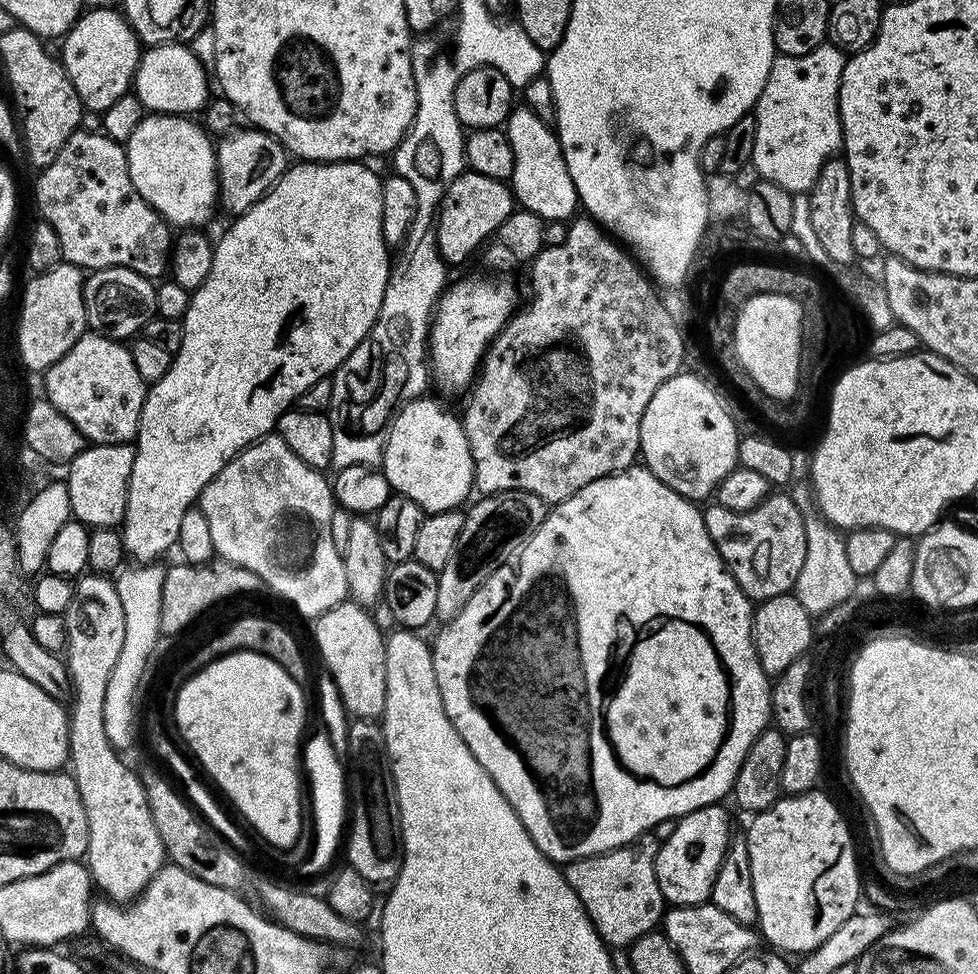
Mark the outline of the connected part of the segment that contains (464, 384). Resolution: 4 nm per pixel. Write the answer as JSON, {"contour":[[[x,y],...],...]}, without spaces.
{"contour":[[[485,275],[453,279],[440,295],[436,311],[432,313],[432,323],[428,325],[430,380],[434,388],[448,396],[459,397],[472,387],[485,350],[518,308],[516,288],[508,278],[491,280],[491,275]]]}

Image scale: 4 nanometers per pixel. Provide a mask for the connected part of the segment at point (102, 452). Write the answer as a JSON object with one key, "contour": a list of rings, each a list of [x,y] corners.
{"contour":[[[132,442],[85,446],[66,466],[68,472],[66,483],[70,494],[72,519],[80,521],[89,529],[119,529],[124,523],[126,498],[135,457],[136,445]]]}

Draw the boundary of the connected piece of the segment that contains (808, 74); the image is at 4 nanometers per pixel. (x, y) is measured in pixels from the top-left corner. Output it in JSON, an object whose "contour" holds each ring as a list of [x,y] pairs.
{"contour":[[[822,43],[818,50],[801,56],[777,55],[770,66],[766,86],[756,99],[754,117],[754,148],[750,163],[756,168],[757,177],[782,186],[790,193],[807,193],[814,186],[822,166],[841,151],[844,131],[840,125],[840,83],[846,54],[830,43]]]}

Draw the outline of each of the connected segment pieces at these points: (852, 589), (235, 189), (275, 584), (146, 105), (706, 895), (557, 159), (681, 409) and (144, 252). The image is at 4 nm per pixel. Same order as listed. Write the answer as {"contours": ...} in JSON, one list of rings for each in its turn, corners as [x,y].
{"contours":[[[[806,482],[804,484],[795,483],[791,487],[790,495],[793,502],[799,506],[800,512],[805,515],[804,525],[806,526],[807,540],[805,561],[792,592],[802,603],[802,606],[805,606],[808,613],[817,616],[833,608],[842,600],[855,595],[858,577],[851,569],[850,562],[847,561],[841,531],[833,527],[820,513],[813,512],[814,494],[811,485]]],[[[245,127],[245,132],[232,130],[215,145],[216,179],[220,182],[219,203],[239,214],[254,206],[268,193],[268,189],[284,175],[290,164],[289,153],[273,136],[255,127]]],[[[275,434],[263,436],[249,448],[243,448],[221,472],[212,479],[204,488],[204,493],[200,495],[198,506],[206,514],[206,522],[210,522],[210,534],[214,537],[214,546],[216,547],[216,556],[222,560],[229,560],[238,566],[246,566],[246,570],[254,570],[254,574],[260,576],[265,585],[268,584],[284,600],[289,600],[298,611],[304,616],[315,618],[321,616],[326,610],[334,606],[345,603],[348,596],[348,587],[346,586],[346,570],[344,569],[344,557],[341,549],[338,547],[338,536],[332,526],[332,513],[334,511],[334,497],[332,495],[332,486],[329,477],[319,468],[306,466],[286,442]]],[[[173,42],[171,44],[158,44],[152,47],[149,47],[147,51],[143,53],[140,57],[140,65],[136,67],[136,78],[134,81],[134,93],[137,99],[140,100],[141,106],[144,110],[147,110],[152,114],[196,114],[192,112],[199,113],[201,109],[209,103],[210,95],[208,96],[208,80],[210,84],[210,76],[204,73],[204,68],[206,68],[205,61],[199,60],[197,58],[195,51],[187,43],[184,42]]],[[[711,804],[679,817],[671,828],[672,833],[663,837],[656,855],[658,886],[664,899],[672,906],[707,904],[712,895],[714,878],[718,878],[718,866],[722,866],[722,858],[734,839],[732,820],[724,806]]],[[[516,106],[508,115],[506,131],[510,150],[514,154],[510,187],[515,203],[521,209],[540,216],[545,222],[571,221],[578,212],[578,197],[574,178],[570,178],[570,170],[566,170],[566,158],[562,154],[560,138],[556,135],[553,125],[542,122],[542,118],[534,114],[534,110]]],[[[681,374],[672,376],[650,398],[650,406],[646,406],[646,414],[642,414],[642,430],[640,431],[640,456],[643,463],[670,490],[682,494],[693,502],[701,502],[715,493],[716,487],[738,467],[738,446],[741,433],[736,432],[736,424],[730,413],[724,409],[720,396],[704,380],[696,376]]],[[[78,130],[74,134],[70,134],[70,138],[66,138],[64,145],[58,149],[58,158],[54,158],[54,162],[50,162],[45,168],[39,169],[37,176],[40,176],[36,180],[36,208],[40,211],[40,215],[38,215],[39,219],[48,223],[57,232],[58,240],[61,242],[61,254],[67,263],[74,264],[81,270],[129,268],[149,278],[163,277],[165,273],[169,271],[170,253],[174,239],[173,229],[170,227],[168,221],[161,218],[161,216],[149,206],[146,198],[142,198],[142,194],[138,194],[138,190],[130,178],[128,153],[123,143],[112,140],[111,137],[105,135],[103,131],[85,132]]]]}

